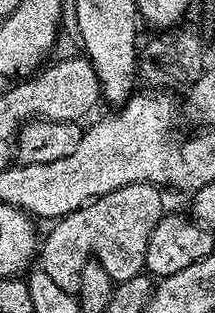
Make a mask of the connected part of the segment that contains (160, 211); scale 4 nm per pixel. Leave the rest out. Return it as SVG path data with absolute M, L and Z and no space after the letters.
M151 183L123 185L123 189L115 189L77 211L67 213L56 220L40 240L40 270L60 289L71 294L76 294L82 262L90 256L103 265L114 284L142 274L151 233L155 233L155 225L159 225L161 216L167 211L161 194L162 188Z

